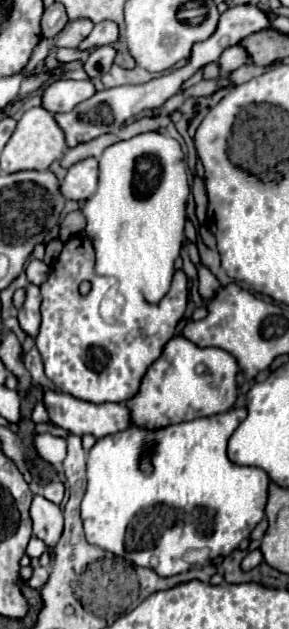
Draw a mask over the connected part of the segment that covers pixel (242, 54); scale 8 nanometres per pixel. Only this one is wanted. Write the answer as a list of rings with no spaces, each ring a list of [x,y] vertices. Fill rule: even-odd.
[[[230,46],[222,52],[218,64],[220,64],[222,72],[228,74],[228,72],[234,72],[236,68],[240,68],[242,64],[246,64],[246,60],[248,60],[248,52],[242,46]]]

